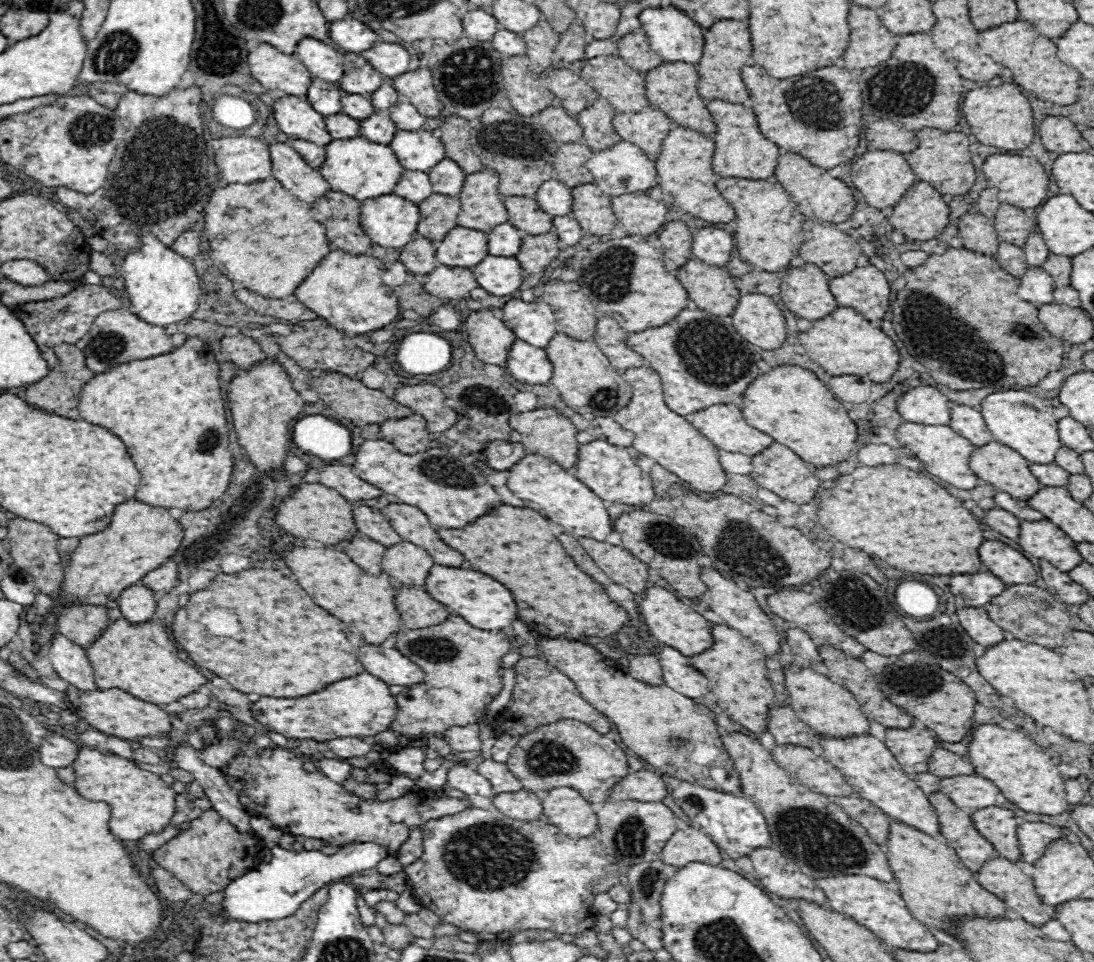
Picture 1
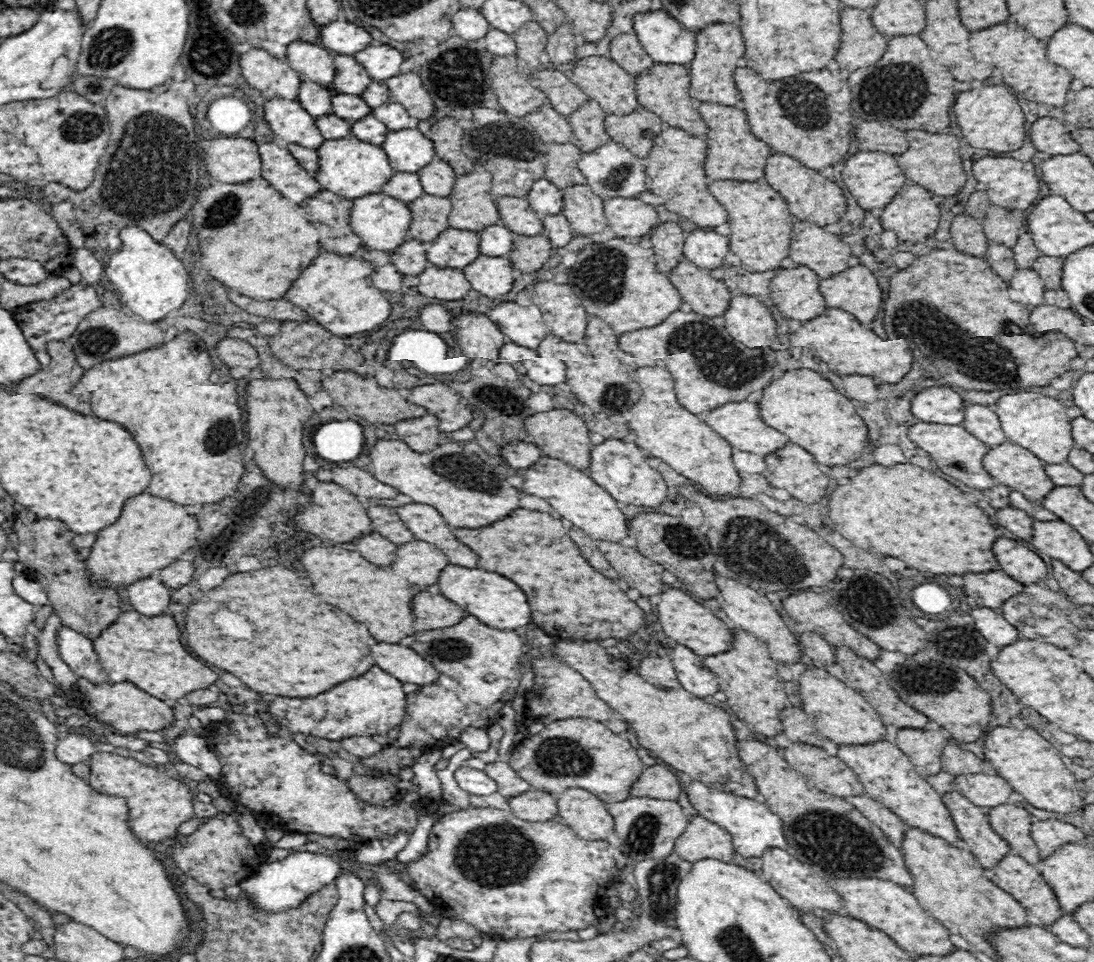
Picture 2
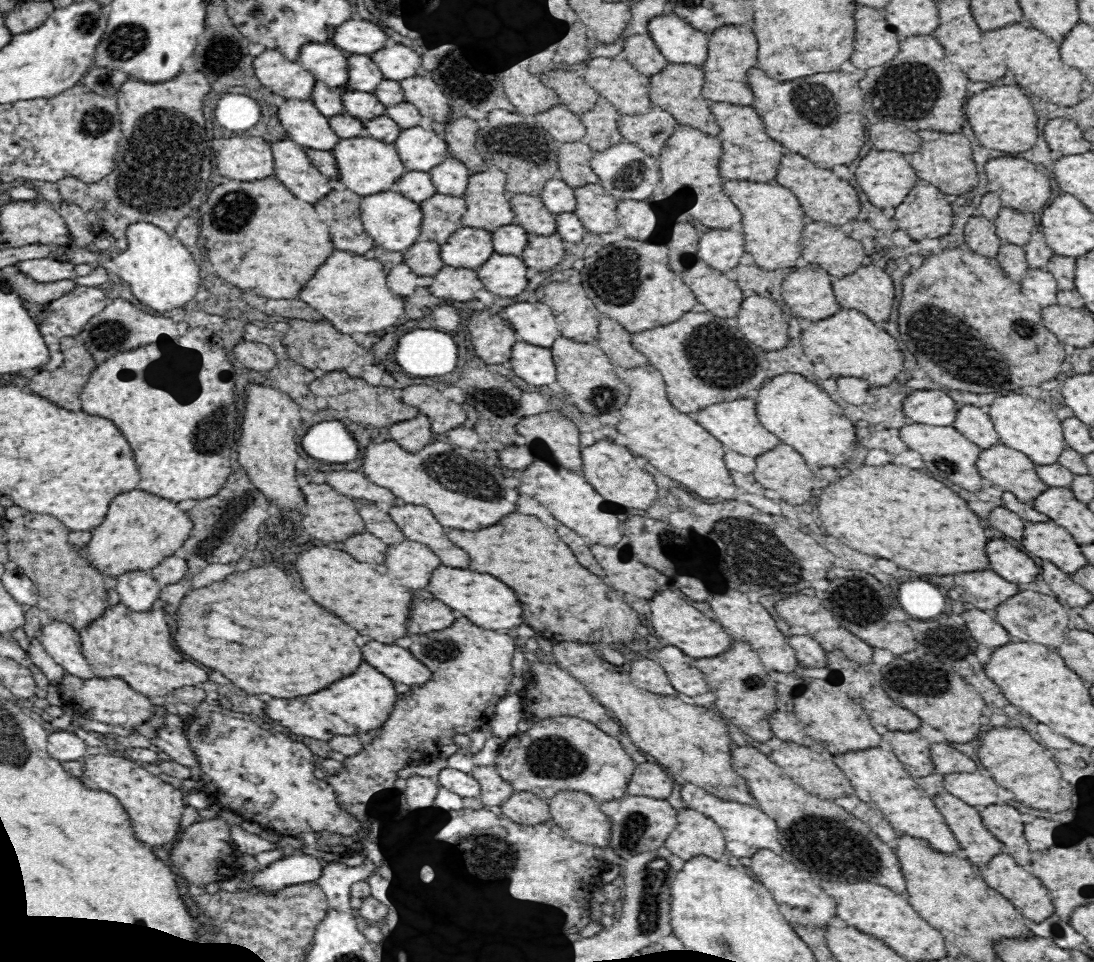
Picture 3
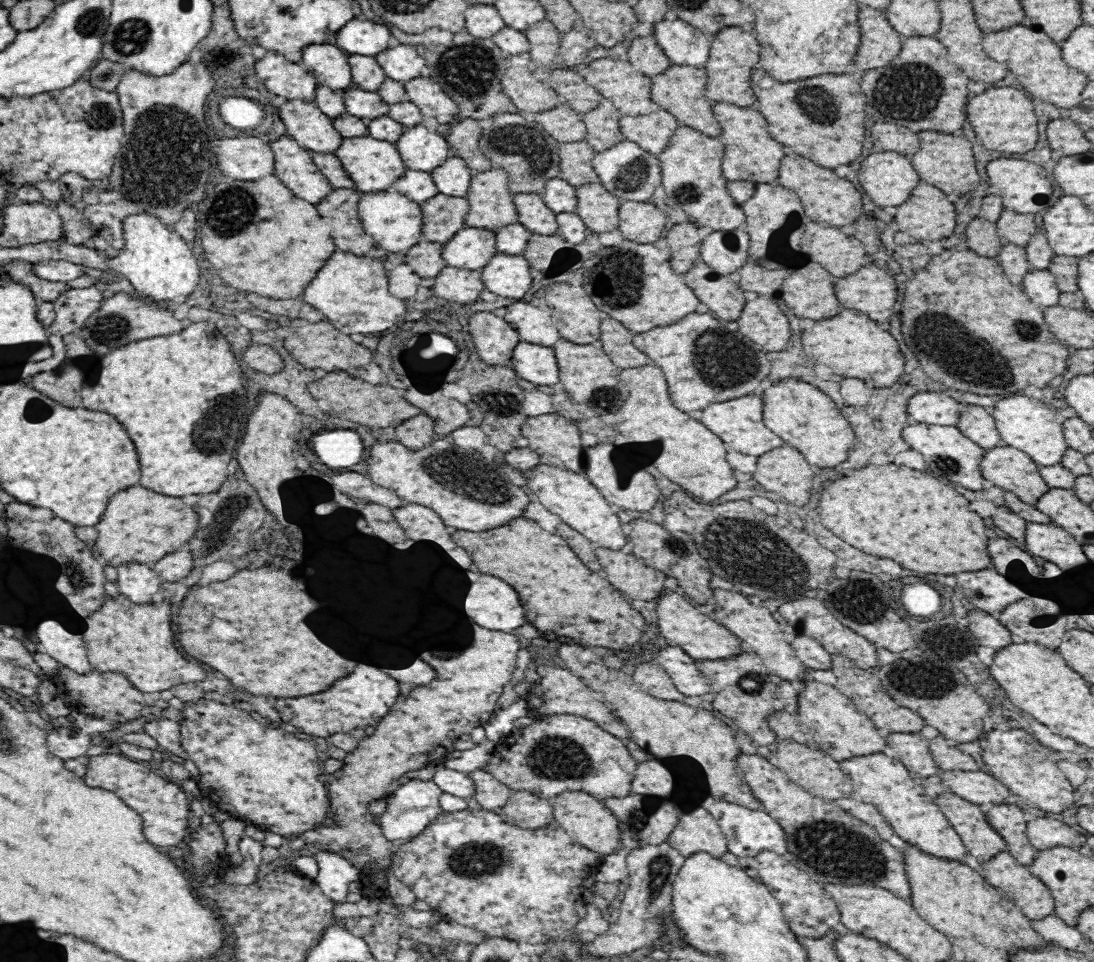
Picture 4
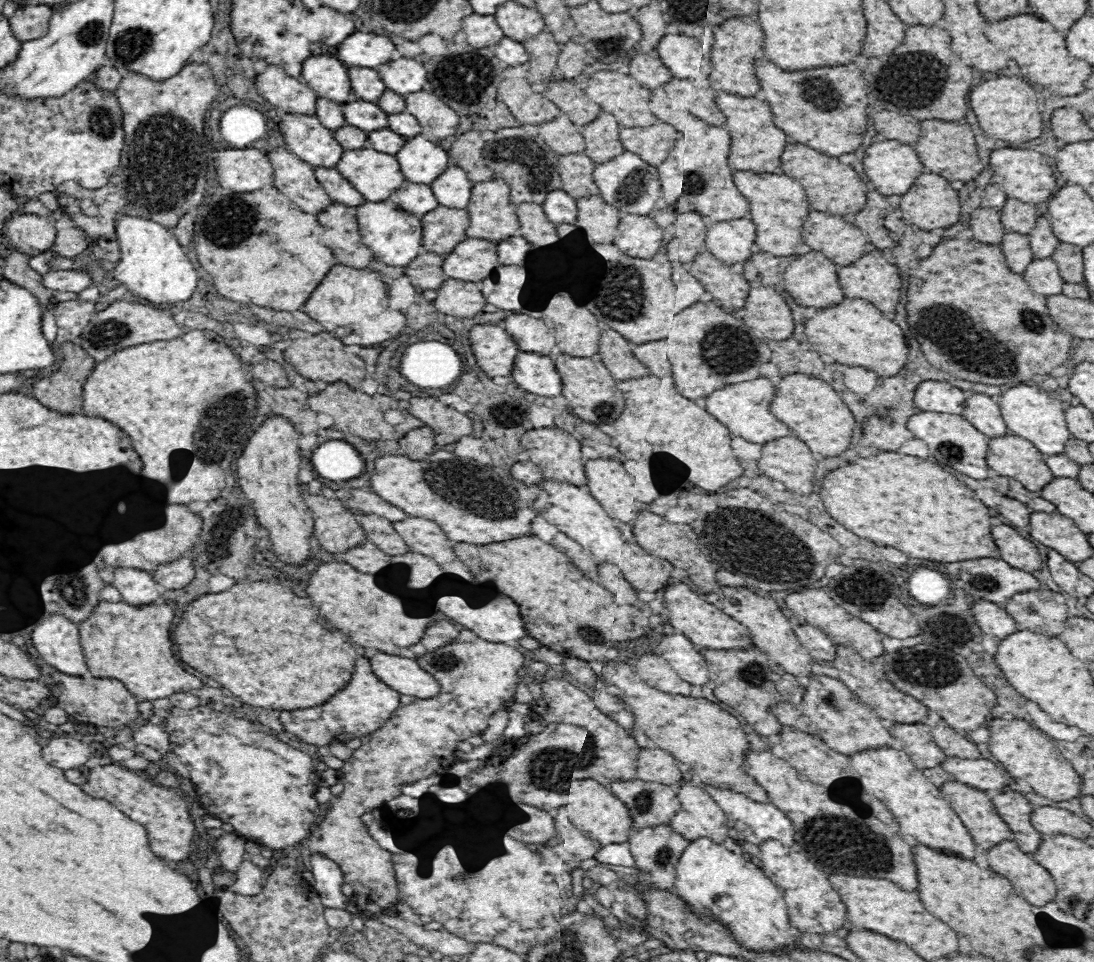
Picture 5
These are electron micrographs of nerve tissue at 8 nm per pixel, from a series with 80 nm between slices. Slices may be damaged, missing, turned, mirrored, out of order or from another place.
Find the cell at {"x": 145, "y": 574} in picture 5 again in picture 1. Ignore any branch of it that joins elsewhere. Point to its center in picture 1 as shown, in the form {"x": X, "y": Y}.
{"x": 137, "y": 603}

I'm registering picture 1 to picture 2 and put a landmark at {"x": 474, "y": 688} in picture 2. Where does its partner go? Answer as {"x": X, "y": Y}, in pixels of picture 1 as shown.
{"x": 463, "y": 689}

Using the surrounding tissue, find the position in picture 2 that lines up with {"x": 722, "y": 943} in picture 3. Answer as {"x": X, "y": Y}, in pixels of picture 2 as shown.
{"x": 733, "y": 942}

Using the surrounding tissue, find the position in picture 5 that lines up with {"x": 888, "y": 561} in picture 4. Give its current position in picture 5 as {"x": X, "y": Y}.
{"x": 890, "y": 549}

